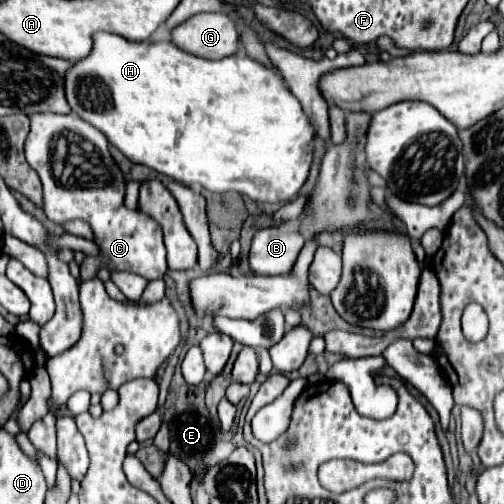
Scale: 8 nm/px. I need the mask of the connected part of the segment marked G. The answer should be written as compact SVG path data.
M221 12L195 14L189 22L183 22L173 30L171 40L177 48L197 54L207 60L221 60L235 54L237 50L237 28L235 22Z

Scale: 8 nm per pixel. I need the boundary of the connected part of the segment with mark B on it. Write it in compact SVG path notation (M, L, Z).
M269 226L261 228L251 244L249 266L253 274L289 274L297 254L301 252L305 238L297 234L297 230L289 230L285 226Z

